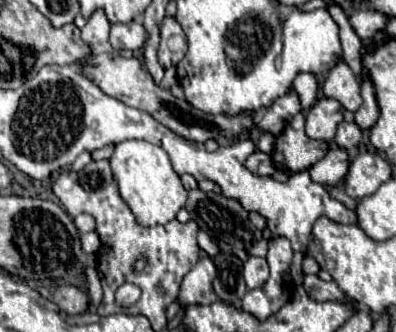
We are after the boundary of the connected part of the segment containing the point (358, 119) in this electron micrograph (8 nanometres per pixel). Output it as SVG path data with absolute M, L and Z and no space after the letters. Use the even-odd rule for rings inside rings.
M369 79L361 81L361 97L363 97L363 105L355 113L355 123L359 127L373 127L379 117L379 109L377 109L377 101L375 101L375 89Z

